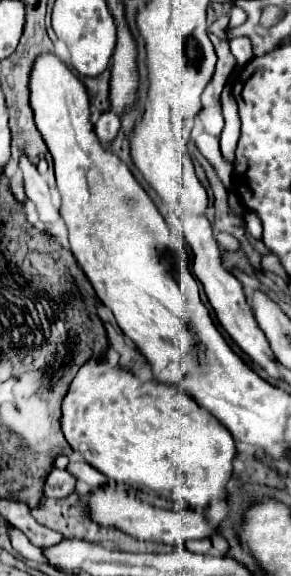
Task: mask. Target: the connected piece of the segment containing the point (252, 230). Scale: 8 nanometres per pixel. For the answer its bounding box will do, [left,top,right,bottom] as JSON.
[245,213,261,239]

